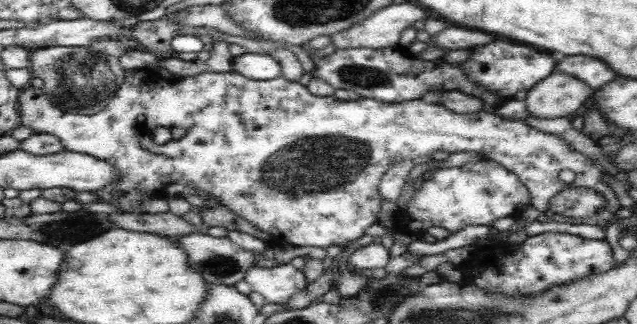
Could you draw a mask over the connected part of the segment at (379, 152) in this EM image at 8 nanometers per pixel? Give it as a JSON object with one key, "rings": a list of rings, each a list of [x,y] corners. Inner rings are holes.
{"rings":[[[125,70],[124,79],[107,107],[91,116],[78,115],[79,111],[60,111],[39,88],[31,87],[18,97],[20,123],[31,127],[33,134],[57,135],[65,143],[66,151],[105,159],[123,172],[123,181],[109,183],[103,189],[94,191],[96,201],[111,203],[121,211],[135,211],[135,205],[139,205],[131,203],[131,192],[137,193],[137,199],[141,201],[208,193],[208,199],[217,199],[218,205],[247,219],[253,227],[272,237],[273,243],[289,243],[295,247],[309,245],[321,249],[337,245],[344,249],[345,245],[361,239],[367,227],[378,222],[377,215],[382,203],[378,185],[393,163],[401,159],[424,160],[425,155],[433,151],[448,151],[450,154],[473,151],[515,172],[530,191],[530,205],[545,213],[549,221],[575,223],[573,219],[549,208],[551,197],[568,186],[586,187],[604,195],[606,206],[587,217],[583,223],[605,229],[609,221],[619,218],[621,205],[609,186],[599,181],[599,167],[585,159],[584,154],[573,151],[563,139],[535,131],[521,121],[503,119],[482,111],[459,115],[445,106],[427,104],[420,99],[401,103],[361,97],[357,101],[339,101],[334,96],[313,95],[307,86],[283,76],[255,80],[233,72],[199,72],[195,77],[184,77],[177,87],[161,81],[161,77],[157,79],[155,87],[137,83],[137,79],[149,79],[149,75],[145,71]],[[155,127],[167,127],[172,138],[164,144],[155,144],[150,136]],[[563,169],[571,169],[575,173],[575,179],[570,184],[559,180],[559,173]],[[113,190],[124,191],[126,195],[114,198],[110,194]]]}

